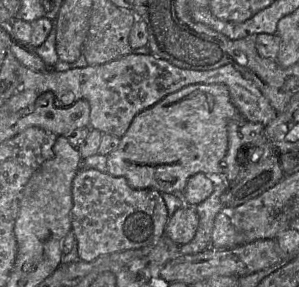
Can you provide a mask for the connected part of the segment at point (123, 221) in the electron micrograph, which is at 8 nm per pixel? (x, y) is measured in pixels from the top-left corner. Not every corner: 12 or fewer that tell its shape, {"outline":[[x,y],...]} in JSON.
{"outline":[[81,167],[71,231],[81,261],[165,235],[162,193]]}

